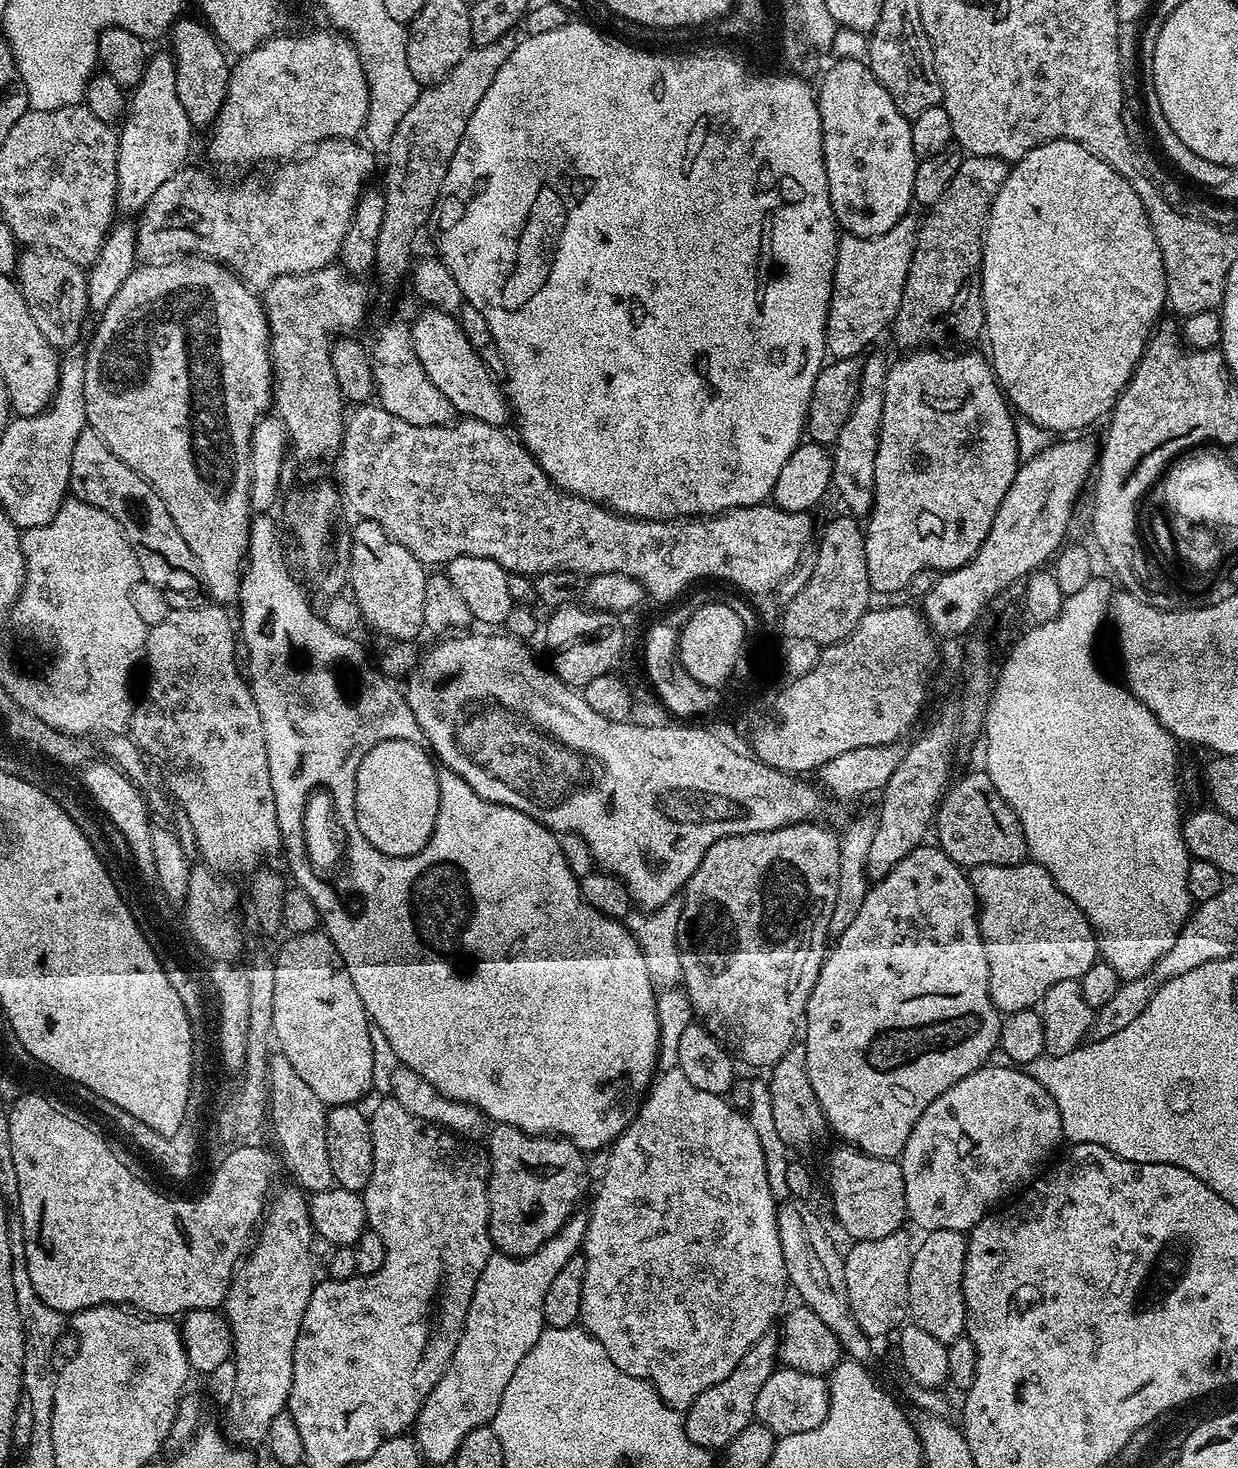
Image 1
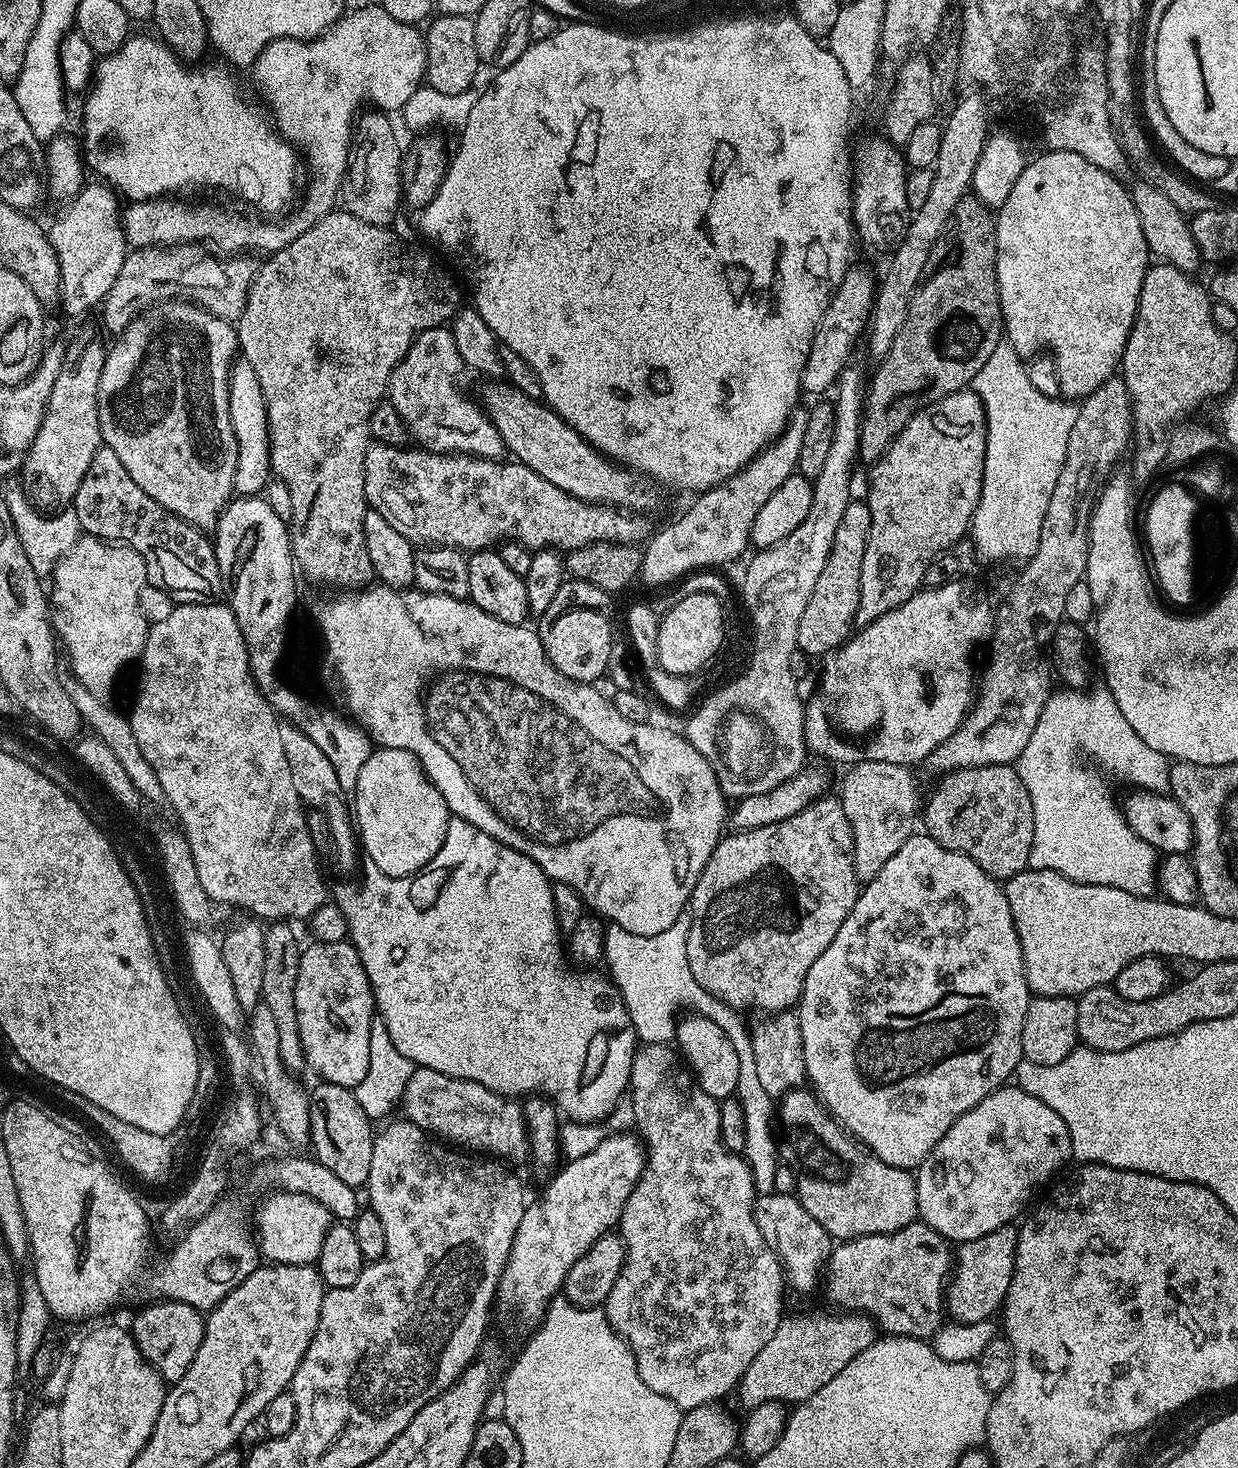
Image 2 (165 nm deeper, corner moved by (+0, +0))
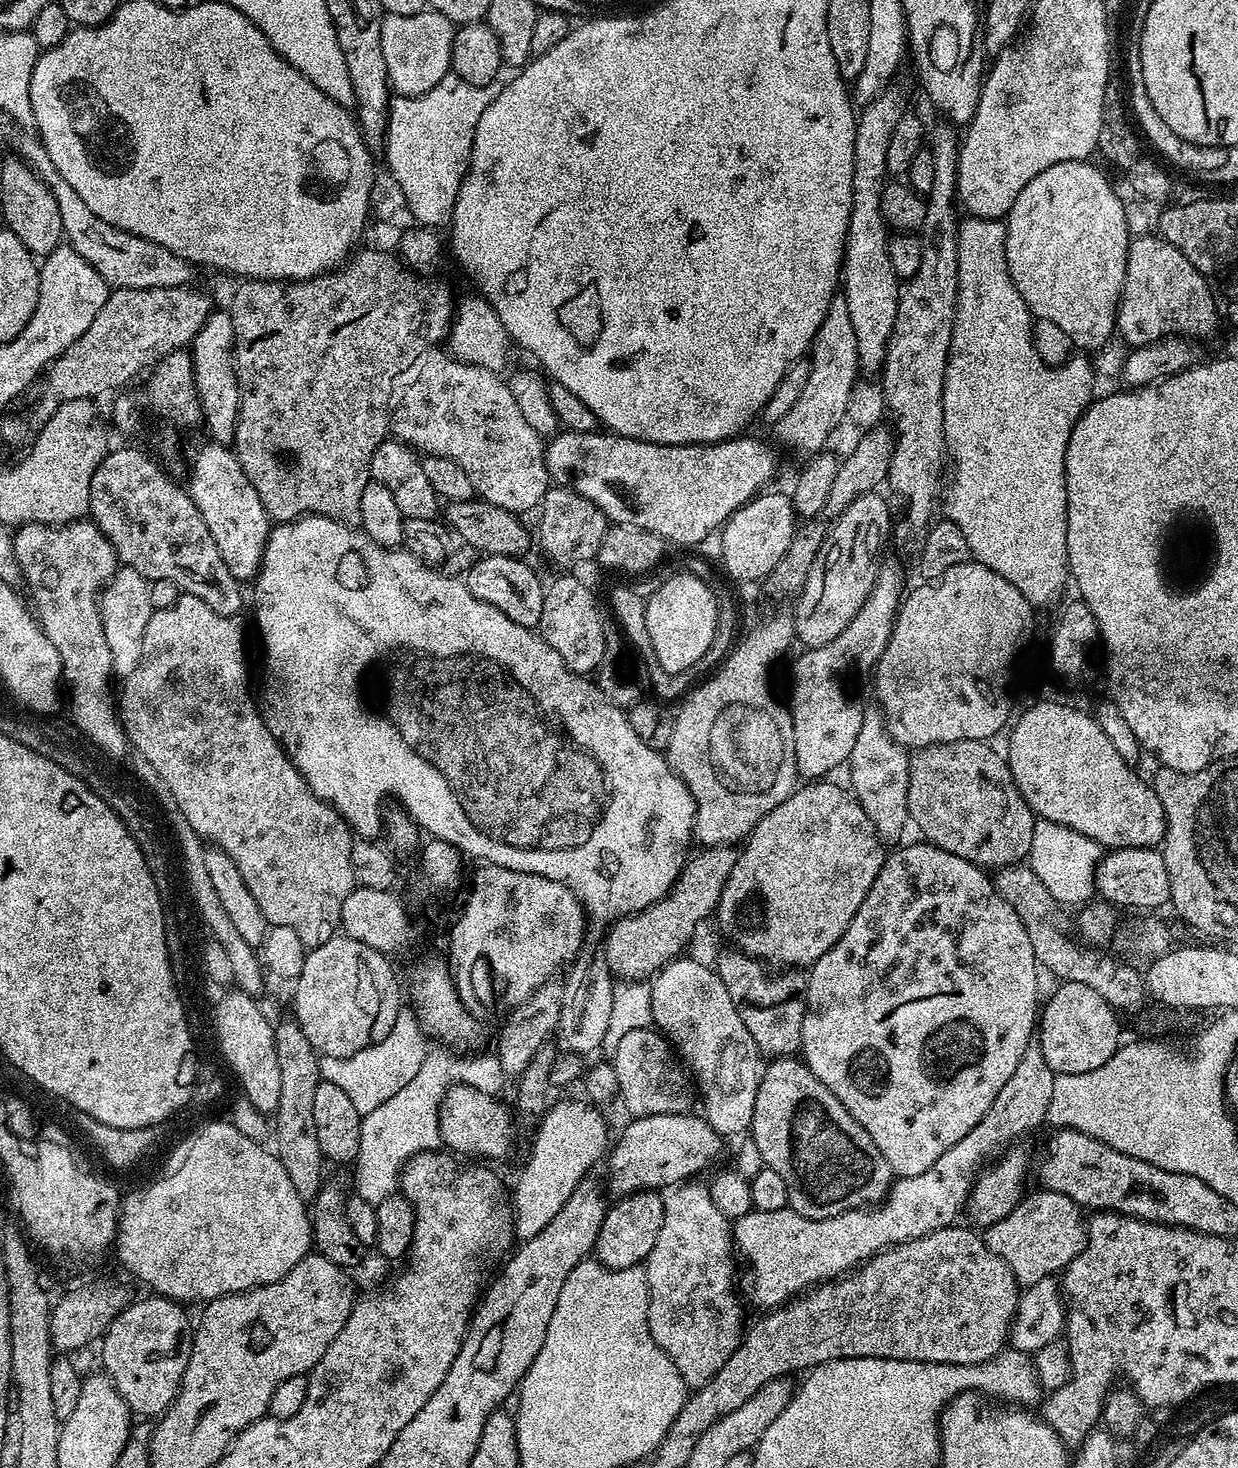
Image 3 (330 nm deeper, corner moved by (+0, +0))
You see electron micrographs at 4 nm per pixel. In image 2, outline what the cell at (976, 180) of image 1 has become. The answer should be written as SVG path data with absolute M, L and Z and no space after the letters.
M965 198L958 202L958 206L954 206L954 210L950 214L938 242L934 242L934 246L930 250L930 258L926 262L924 277L920 279L919 286L914 290L910 310L906 314L906 322L902 322L902 330L898 330L898 338L894 338L894 346L890 346L890 354L886 354L884 359L875 365L876 373L873 376L871 373L870 379L867 381L864 397L864 416L860 420L859 459L863 463L865 460L865 465L868 466L875 464L876 461L888 453L888 447L892 445L894 438L898 438L898 434L902 434L906 422L910 422L910 418L915 412L929 404L938 402L942 398L946 398L950 394L965 391L978 374L978 370L982 370L982 366L986 366L986 361L990 358L990 354L994 354L994 350L1002 342L1003 336L1004 319L1000 309L1000 295L998 294L998 282L996 281L996 222L993 213L981 200Z

